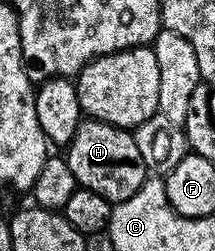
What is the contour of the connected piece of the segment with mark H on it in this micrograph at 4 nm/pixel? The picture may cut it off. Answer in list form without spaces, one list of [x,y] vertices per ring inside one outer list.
[[[94,120],[80,121],[73,140],[68,142],[65,147],[65,157],[70,170],[73,171],[76,183],[82,189],[92,190],[101,196],[105,196],[112,204],[129,200],[129,196],[133,196],[133,192],[137,192],[137,188],[141,188],[141,184],[146,182],[149,177],[145,160],[141,160],[141,152],[137,148],[134,133],[122,126],[114,126]]]

